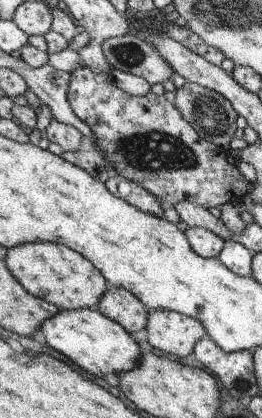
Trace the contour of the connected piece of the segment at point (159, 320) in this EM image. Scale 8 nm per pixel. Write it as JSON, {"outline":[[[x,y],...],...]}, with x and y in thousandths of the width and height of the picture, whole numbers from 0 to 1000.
{"outline":[[[660,742],[569,744],[553,785],[576,830],[683,856],[740,844],[752,821],[794,801],[752,761]]]}

